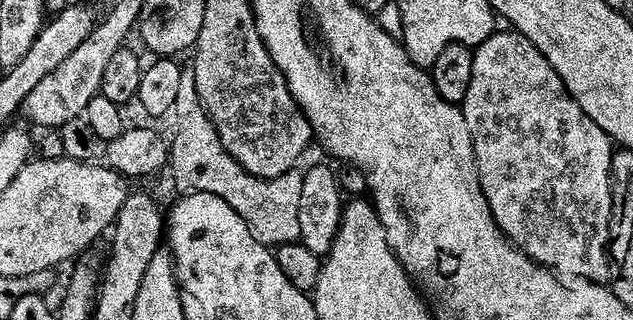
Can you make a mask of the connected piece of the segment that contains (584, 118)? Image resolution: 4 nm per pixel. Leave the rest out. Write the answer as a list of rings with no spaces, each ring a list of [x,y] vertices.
[[[513,30],[508,33],[495,33],[484,44],[475,49],[474,78],[470,78],[470,94],[466,94],[462,111],[466,122],[470,126],[470,134],[474,142],[476,165],[480,175],[480,185],[486,194],[486,202],[490,202],[490,210],[504,231],[504,235],[524,252],[533,262],[541,264],[543,268],[551,268],[561,277],[577,276],[580,282],[604,284],[610,276],[610,241],[612,238],[612,158],[614,142],[590,117],[584,113],[582,106],[574,102],[574,98],[566,90],[562,78],[546,62],[546,58],[525,36]]]

